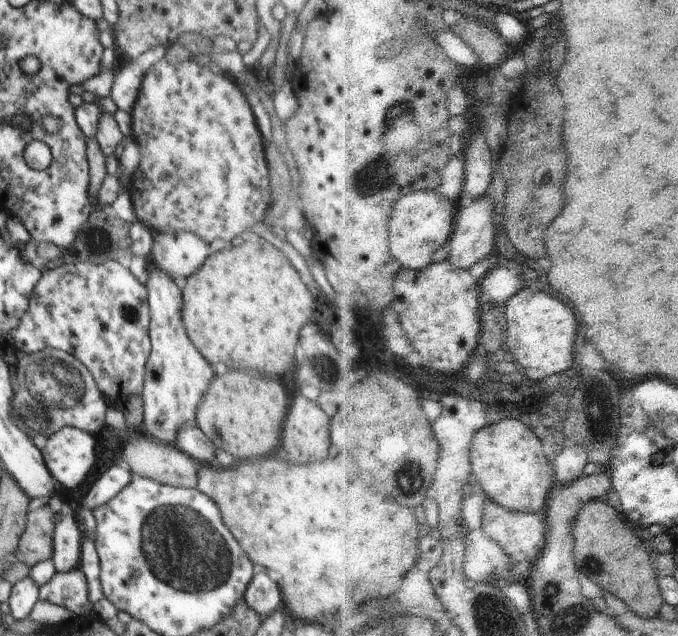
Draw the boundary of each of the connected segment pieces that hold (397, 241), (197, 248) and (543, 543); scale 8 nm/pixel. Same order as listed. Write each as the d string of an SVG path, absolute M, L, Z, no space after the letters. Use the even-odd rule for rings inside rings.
M419 190L403 196L390 225L392 256L403 262L406 268L424 270L432 266L436 253L451 240L458 215L457 203L439 190Z
M151 232L151 264L172 280L198 272L208 256L208 244L192 232Z
M489 500L486 506L483 530L494 540L497 540L506 550L508 556L512 556L517 563L529 562L534 564L543 554L548 544L548 518L546 511L536 514L529 512L512 512L496 501Z

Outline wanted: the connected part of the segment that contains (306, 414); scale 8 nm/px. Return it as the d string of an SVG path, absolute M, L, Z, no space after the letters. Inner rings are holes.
M296 396L290 404L288 418L284 422L282 446L292 458L300 460L324 460L328 456L326 434L330 428L330 418L324 414L324 407L310 402L304 396ZM318 410L318 424L316 424Z

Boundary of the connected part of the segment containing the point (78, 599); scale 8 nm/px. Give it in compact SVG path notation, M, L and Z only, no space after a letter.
M80 568L56 574L39 588L39 599L62 606L78 616L87 616L93 608L90 602L88 581Z

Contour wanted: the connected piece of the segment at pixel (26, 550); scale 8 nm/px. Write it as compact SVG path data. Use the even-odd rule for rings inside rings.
M48 504L27 514L26 530L22 532L14 552L24 570L51 559L55 525L56 512Z

